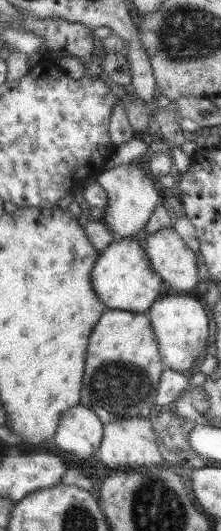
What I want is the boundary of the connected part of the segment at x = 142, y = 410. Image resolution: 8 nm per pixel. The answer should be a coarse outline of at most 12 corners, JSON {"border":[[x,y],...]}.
{"border":[[107,309],[80,405],[103,424],[155,408],[166,369],[150,320]]}

